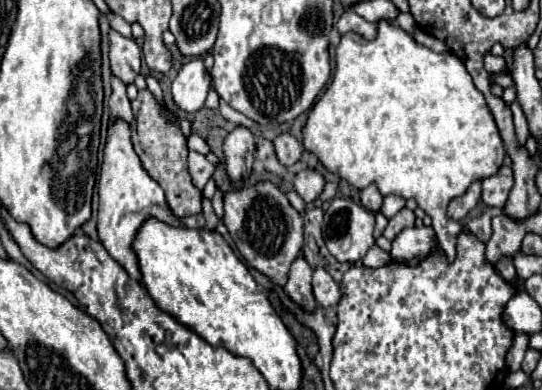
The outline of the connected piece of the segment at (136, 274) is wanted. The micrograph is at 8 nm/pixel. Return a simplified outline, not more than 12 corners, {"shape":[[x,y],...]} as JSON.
{"shape":[[130,127],[108,129],[98,181],[98,237],[142,283],[132,249],[148,217],[204,229],[204,215],[172,215],[144,173]]}

